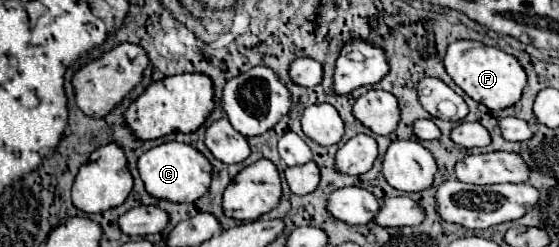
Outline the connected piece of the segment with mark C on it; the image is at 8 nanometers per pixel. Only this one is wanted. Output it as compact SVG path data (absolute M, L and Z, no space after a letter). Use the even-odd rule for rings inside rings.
M177 141L161 143L145 151L139 157L137 167L149 195L157 199L169 199L175 203L193 203L195 199L199 199L209 189L213 173L213 167L203 153L199 153L195 147L187 143L177 143Z

